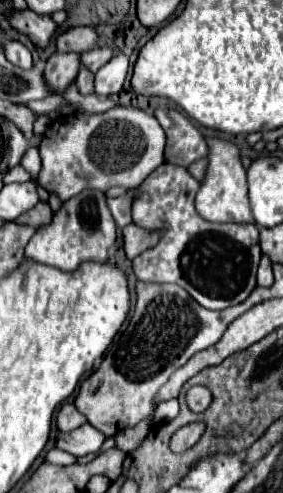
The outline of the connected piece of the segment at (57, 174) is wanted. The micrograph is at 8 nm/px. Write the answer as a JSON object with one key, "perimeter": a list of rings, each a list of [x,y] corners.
{"perimeter":[[[115,107],[99,115],[65,115],[57,117],[43,133],[39,145],[43,167],[37,179],[47,191],[57,193],[61,201],[75,197],[83,189],[107,191],[115,185],[133,189],[165,161],[163,149],[165,133],[159,121],[141,109]]]}

